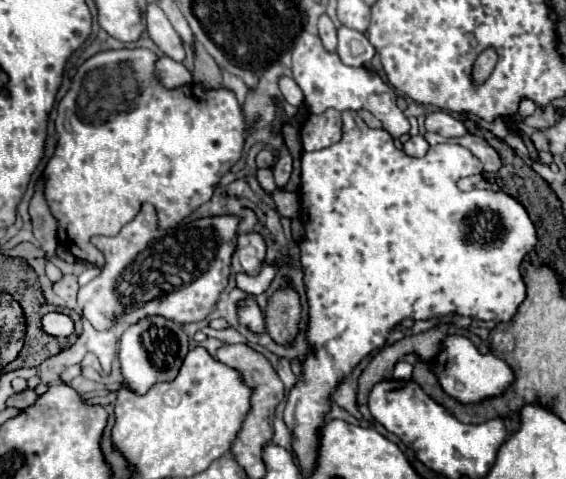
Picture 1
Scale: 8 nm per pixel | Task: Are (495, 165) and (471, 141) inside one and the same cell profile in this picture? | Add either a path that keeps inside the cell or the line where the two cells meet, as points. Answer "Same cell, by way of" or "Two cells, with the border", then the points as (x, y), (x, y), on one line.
Same cell, by way of (485, 154)

